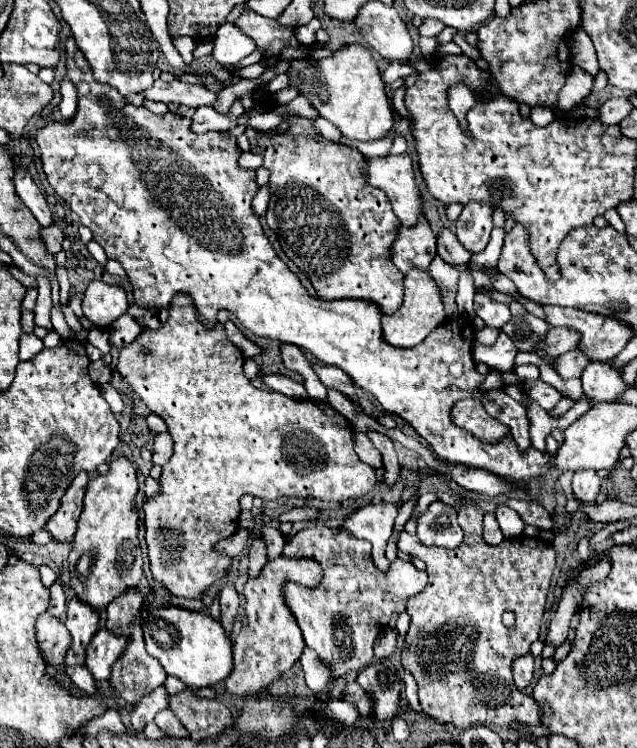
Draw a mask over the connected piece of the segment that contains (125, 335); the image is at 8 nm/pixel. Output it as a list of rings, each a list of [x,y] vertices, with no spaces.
[[[121,315],[113,325],[111,325],[111,345],[113,347],[125,347],[127,343],[135,341],[135,337],[143,331],[143,327],[131,317],[131,315]]]

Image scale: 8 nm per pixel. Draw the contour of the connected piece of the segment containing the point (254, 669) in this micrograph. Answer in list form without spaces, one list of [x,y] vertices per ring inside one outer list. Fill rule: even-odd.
[[[280,556],[268,561],[260,575],[248,579],[244,588],[244,609],[247,625],[239,633],[237,649],[233,649],[233,673],[225,679],[225,691],[237,697],[255,697],[267,689],[271,681],[275,681],[283,671],[287,671],[303,653],[305,641],[301,629],[297,627],[291,611],[283,603],[281,585],[283,581],[301,581],[307,587],[315,587],[321,579],[321,567],[311,559],[285,559]]]

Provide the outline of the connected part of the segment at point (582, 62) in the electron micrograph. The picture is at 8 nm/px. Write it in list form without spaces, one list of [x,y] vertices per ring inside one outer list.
[[[581,27],[575,29],[573,33],[578,34],[572,35],[569,40],[572,64],[596,76],[600,69],[591,38]]]

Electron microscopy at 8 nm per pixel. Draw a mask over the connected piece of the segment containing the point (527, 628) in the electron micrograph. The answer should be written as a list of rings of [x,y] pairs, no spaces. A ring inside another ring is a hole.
[[[461,505],[459,507],[459,525],[461,529],[465,531],[465,539],[463,543],[457,547],[457,549],[441,549],[441,547],[427,547],[423,543],[419,543],[417,535],[409,535],[409,533],[401,533],[399,537],[399,543],[397,547],[413,557],[419,557],[427,563],[427,575],[429,575],[429,583],[425,587],[423,593],[415,595],[409,599],[407,603],[407,613],[411,615],[411,625],[409,625],[409,631],[405,635],[405,645],[403,645],[403,653],[401,653],[401,661],[403,661],[403,667],[415,677],[417,685],[419,685],[419,703],[423,707],[423,711],[427,715],[431,715],[433,719],[439,719],[443,723],[451,723],[455,727],[461,727],[461,729],[467,729],[471,725],[511,725],[513,721],[521,721],[521,723],[531,723],[531,725],[539,725],[539,707],[535,703],[535,699],[531,695],[525,695],[523,691],[519,691],[513,683],[513,675],[511,675],[511,661],[515,659],[515,655],[525,655],[531,647],[533,641],[539,639],[539,629],[541,629],[541,621],[543,621],[543,613],[545,613],[545,603],[547,603],[547,593],[549,593],[549,585],[551,585],[551,575],[553,575],[553,569],[555,569],[555,549],[549,541],[543,541],[543,539],[531,539],[531,537],[513,537],[513,539],[505,539],[501,545],[487,545],[485,539],[483,539],[483,511],[477,507],[477,505]],[[505,609],[511,609],[515,611],[517,615],[517,623],[515,623],[515,629],[507,629],[503,623],[501,623],[501,613]]]

